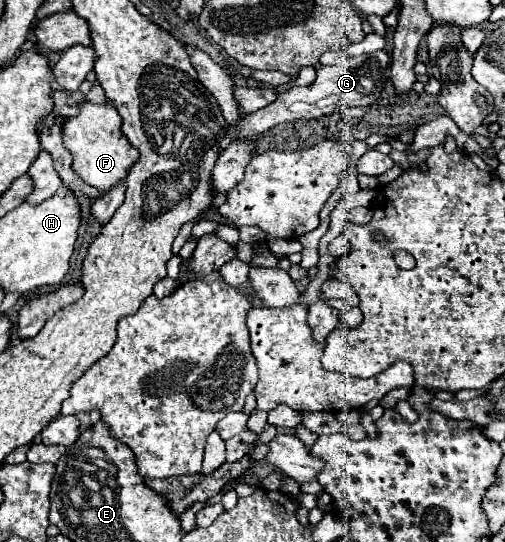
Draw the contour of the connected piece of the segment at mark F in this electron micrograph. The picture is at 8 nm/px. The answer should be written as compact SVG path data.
M84 101L80 105L80 115L66 119L62 125L62 137L66 149L74 157L74 171L98 191L110 191L114 185L122 183L130 167L138 161L140 153L128 143L122 133L122 119L114 105L92 105Z

